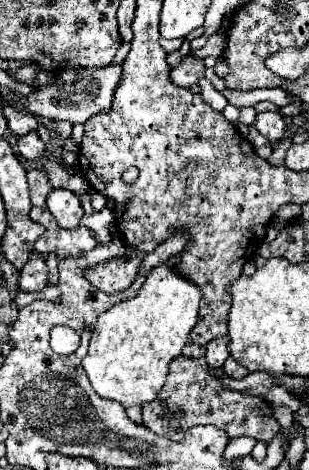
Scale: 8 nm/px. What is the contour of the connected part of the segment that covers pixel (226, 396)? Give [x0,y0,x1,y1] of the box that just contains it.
[143,358,279,442]

